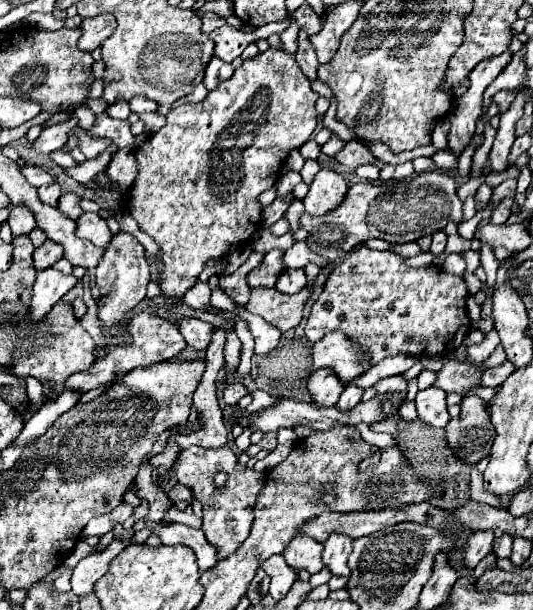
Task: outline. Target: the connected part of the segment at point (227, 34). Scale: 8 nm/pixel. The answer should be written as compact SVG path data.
M283 20L268 23L252 32L244 32L244 30L236 30L236 28L230 28L228 24L224 24L210 34L210 38L214 40L214 54L218 58L222 58L224 62L232 62L234 58L238 58L244 52L244 48L250 42L267 39L272 34L280 34L286 26L288 26L288 20Z

